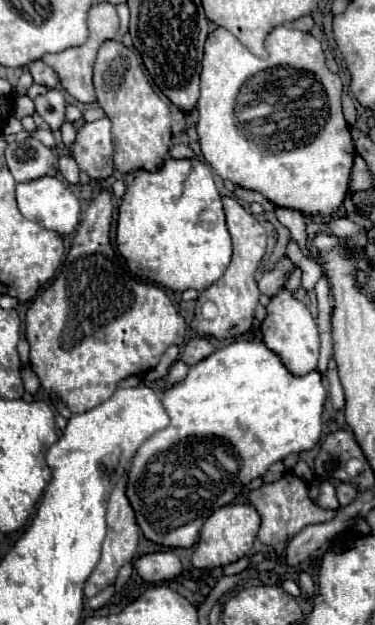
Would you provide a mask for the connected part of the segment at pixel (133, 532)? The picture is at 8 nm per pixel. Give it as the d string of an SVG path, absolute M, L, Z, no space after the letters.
M124 473L120 477L120 481L116 483L116 489L110 493L110 501L108 501L108 511L106 511L106 525L108 525L108 533L106 533L106 541L102 545L102 557L96 565L96 569L92 571L92 575L88 577L86 585L84 585L84 593L86 597L94 597L96 593L100 593L104 587L108 587L110 583L116 581L118 569L134 559L136 547L138 547L138 539L140 539L140 527L136 525L136 515L132 513L132 505L128 505L128 497L126 497L126 483L128 483L128 473Z

